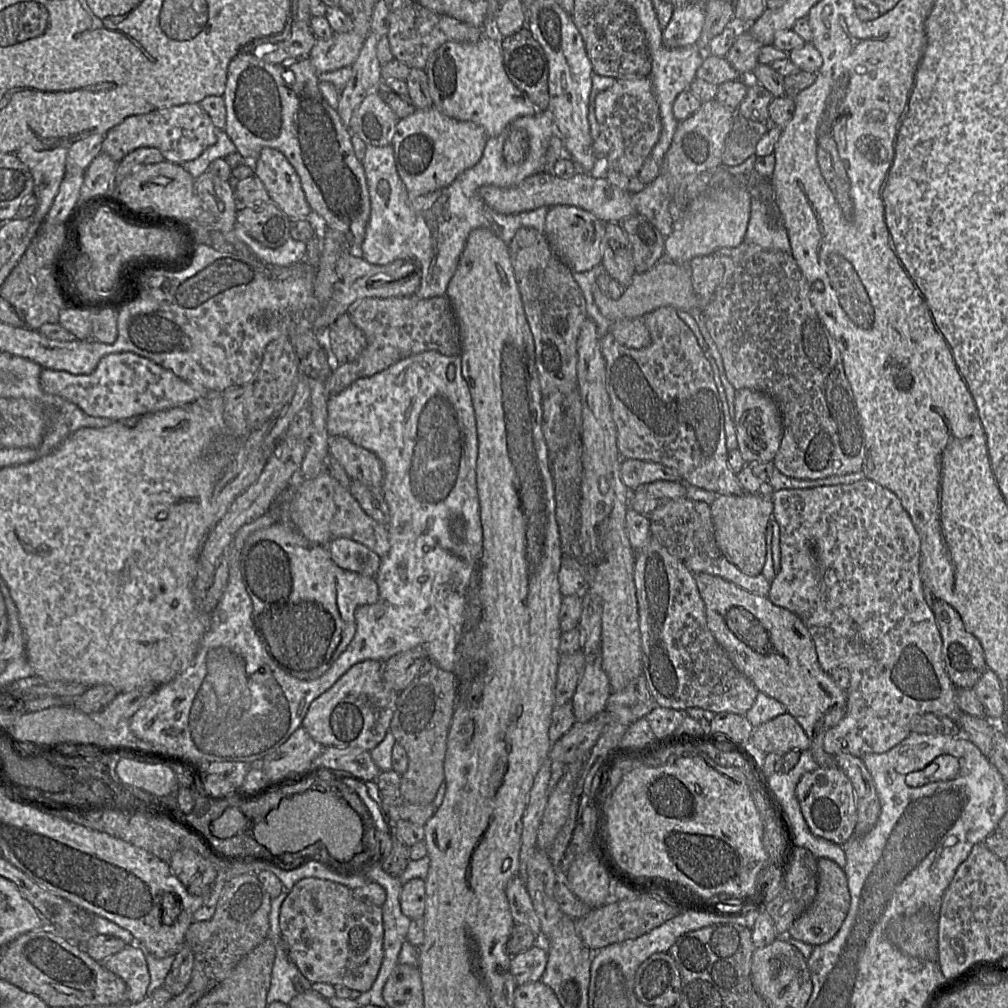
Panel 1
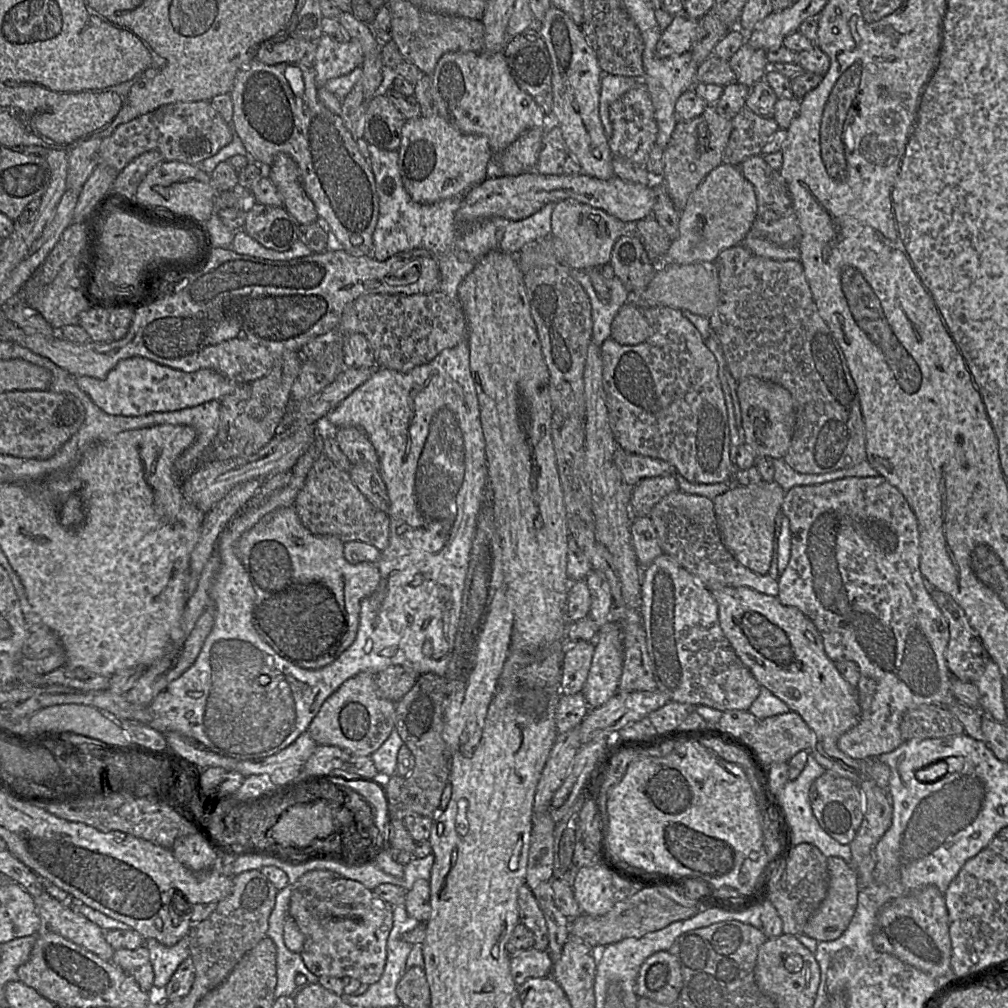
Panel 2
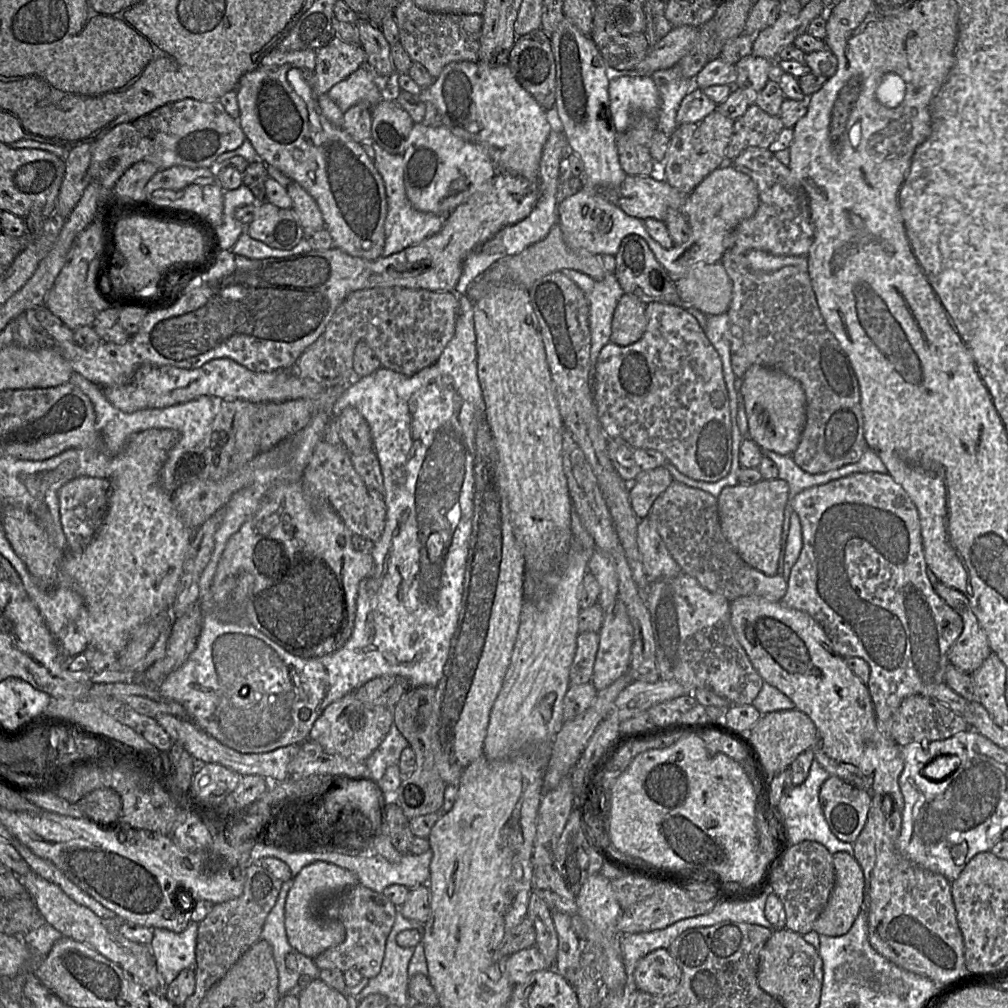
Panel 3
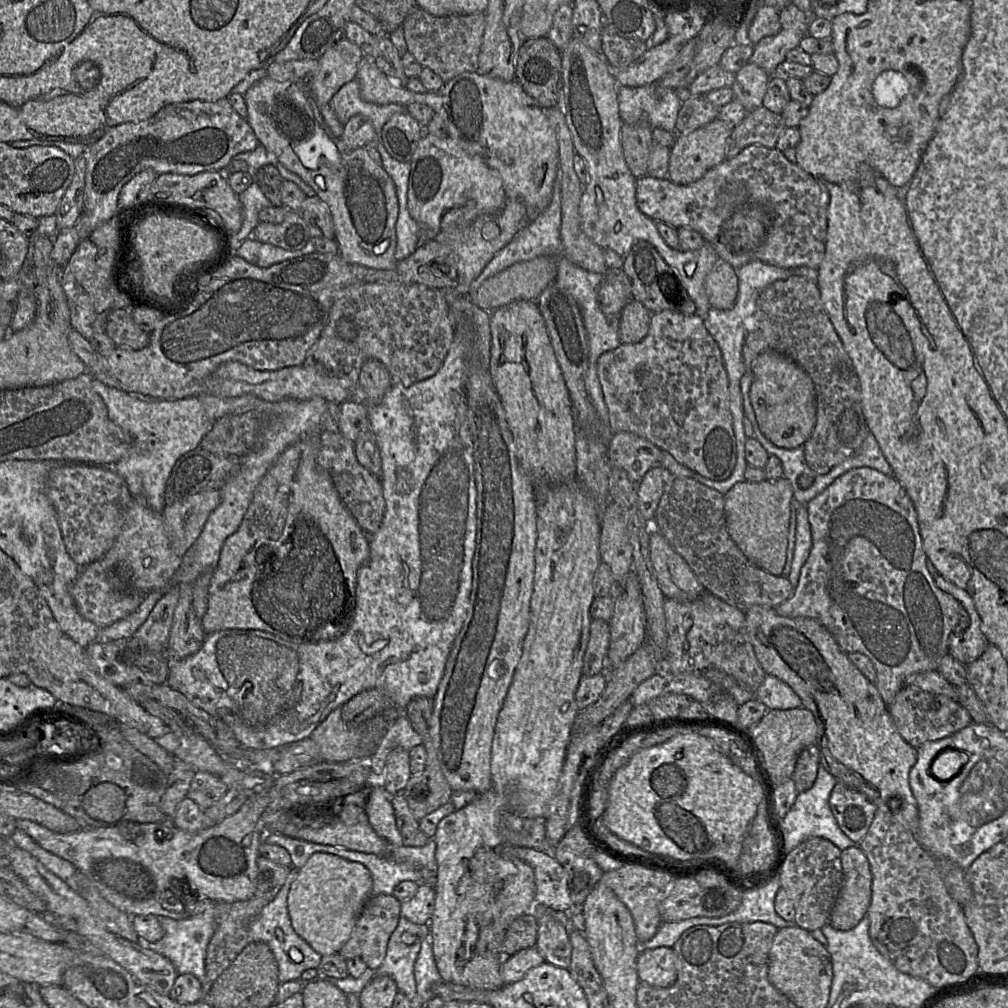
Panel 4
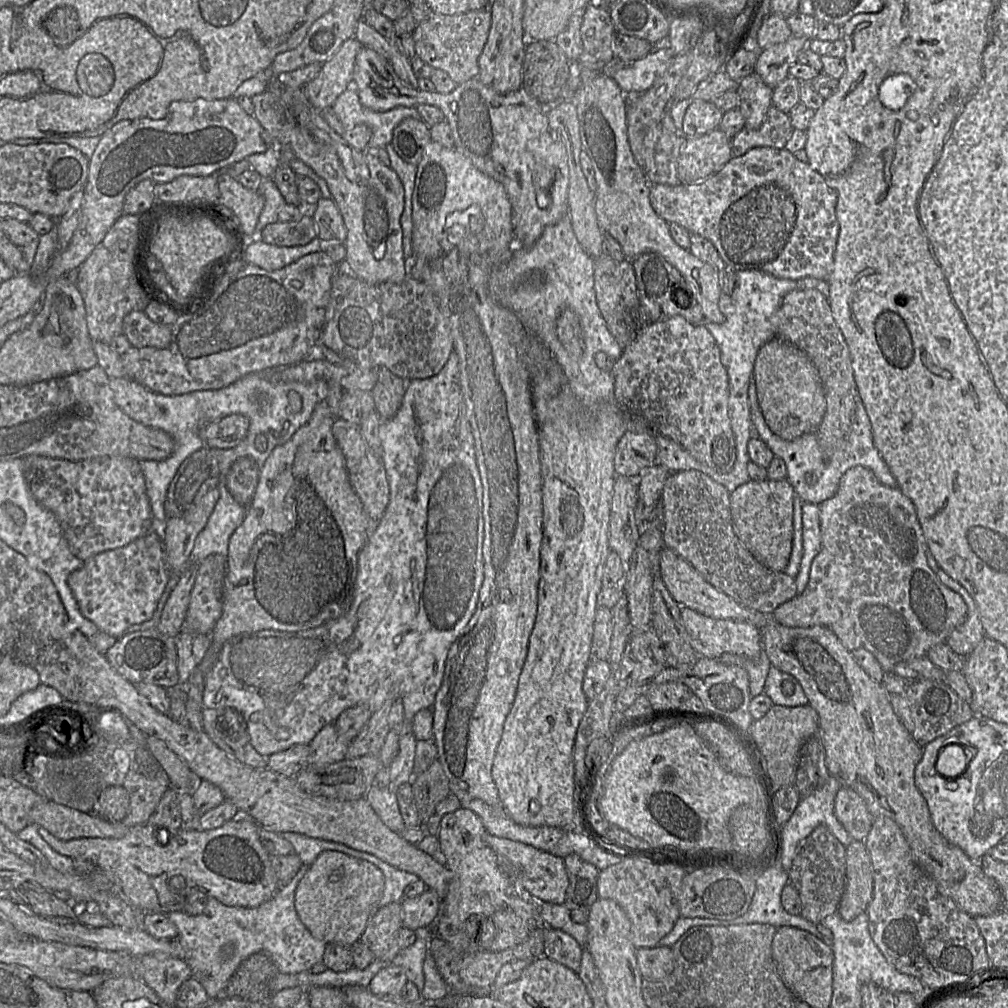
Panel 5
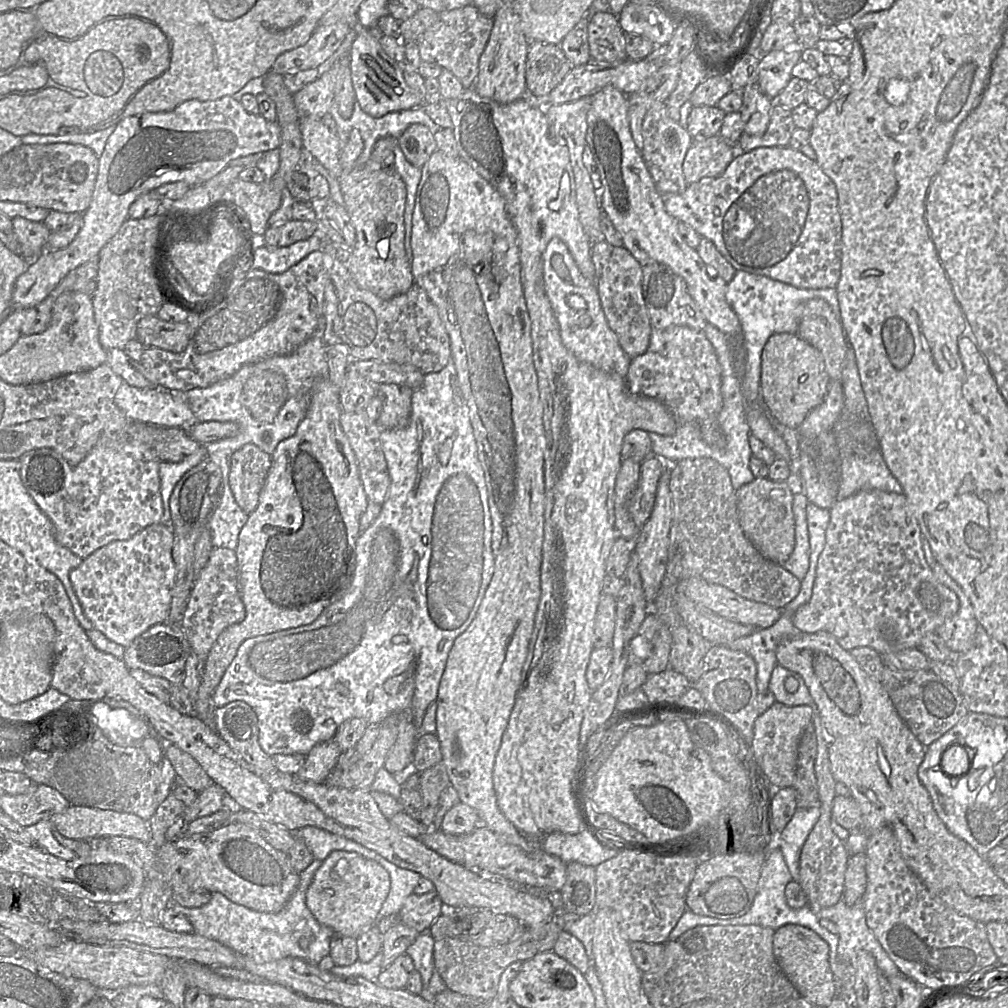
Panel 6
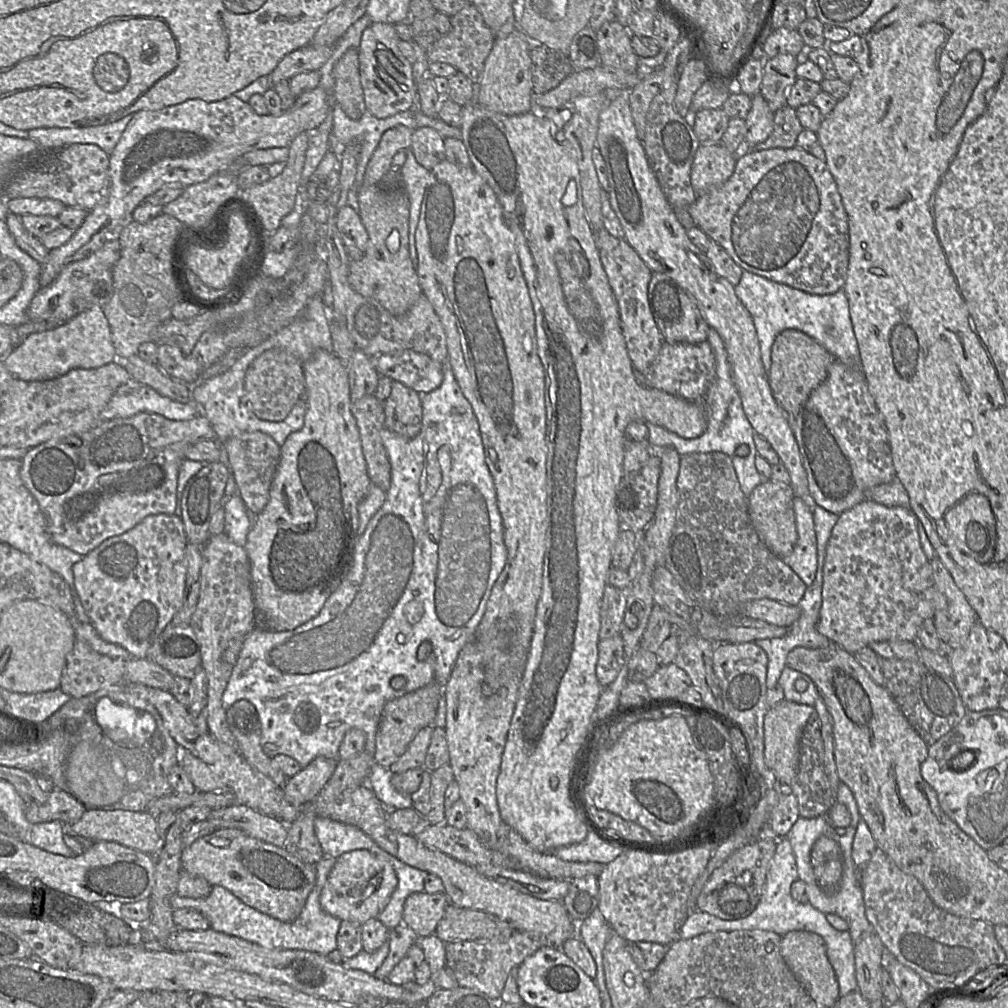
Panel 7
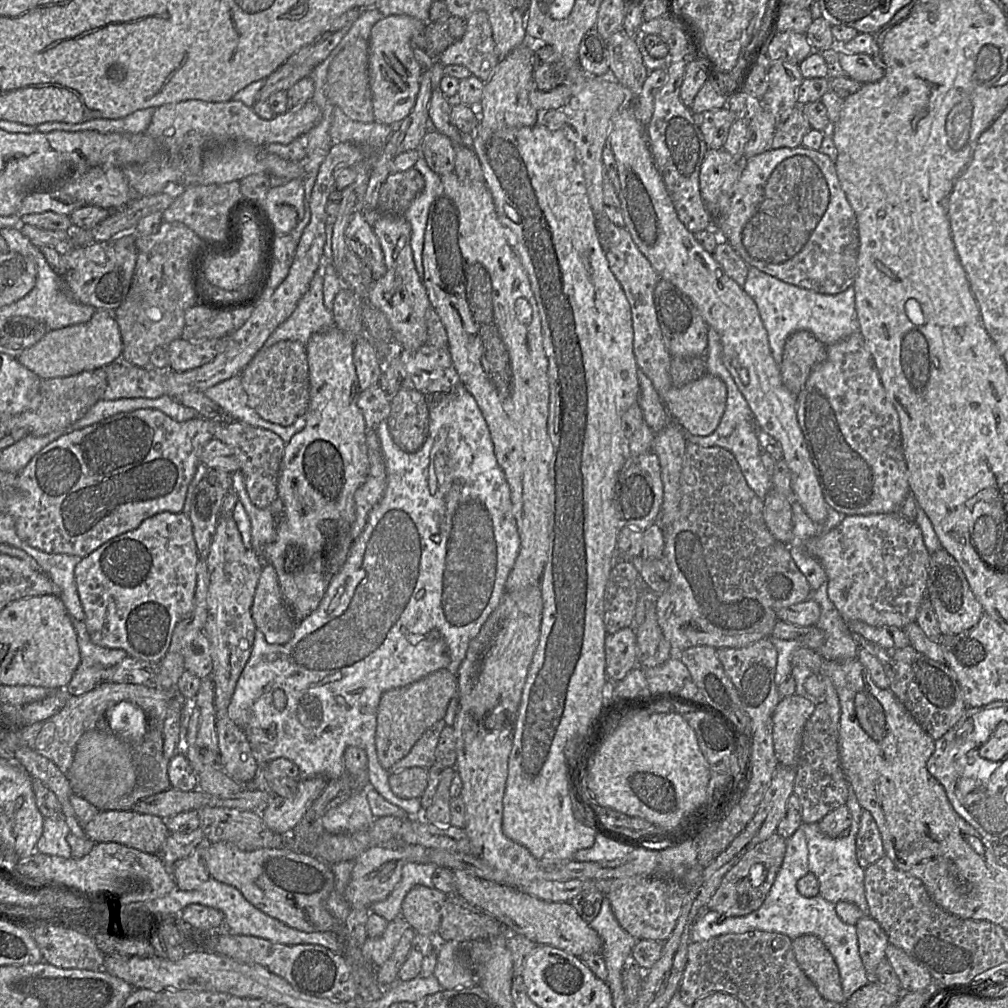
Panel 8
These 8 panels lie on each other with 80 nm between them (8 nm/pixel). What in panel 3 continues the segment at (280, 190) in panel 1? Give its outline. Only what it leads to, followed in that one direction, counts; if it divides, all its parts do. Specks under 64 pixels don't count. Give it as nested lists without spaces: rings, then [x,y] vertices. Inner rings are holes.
[[[297,182],[286,186],[292,199],[292,209],[299,217],[304,230],[321,230],[325,228],[322,213],[315,199]]]

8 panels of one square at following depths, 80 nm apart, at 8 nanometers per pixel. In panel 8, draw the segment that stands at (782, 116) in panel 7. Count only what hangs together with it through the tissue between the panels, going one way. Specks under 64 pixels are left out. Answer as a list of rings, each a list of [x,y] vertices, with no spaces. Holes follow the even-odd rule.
[[[801,106],[793,108],[787,119],[777,124],[771,148],[801,146],[803,137],[811,130]]]

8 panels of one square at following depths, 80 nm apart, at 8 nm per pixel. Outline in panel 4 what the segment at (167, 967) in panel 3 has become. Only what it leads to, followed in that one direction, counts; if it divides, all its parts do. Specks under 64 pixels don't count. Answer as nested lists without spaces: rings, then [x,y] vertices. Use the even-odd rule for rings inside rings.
[[[213,905],[201,914],[183,920],[175,920],[169,917],[158,918],[164,930],[164,935],[151,946],[171,961],[179,975],[189,973],[194,975],[201,983],[204,983],[206,950],[214,933]]]

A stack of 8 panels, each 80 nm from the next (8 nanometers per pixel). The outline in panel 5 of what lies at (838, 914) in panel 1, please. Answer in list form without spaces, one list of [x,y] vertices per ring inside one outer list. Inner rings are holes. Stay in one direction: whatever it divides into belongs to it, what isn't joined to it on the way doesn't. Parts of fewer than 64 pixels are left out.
[[[853,841],[846,847],[846,886],[837,912],[845,921],[852,921],[867,908],[873,897],[872,862],[864,841]]]

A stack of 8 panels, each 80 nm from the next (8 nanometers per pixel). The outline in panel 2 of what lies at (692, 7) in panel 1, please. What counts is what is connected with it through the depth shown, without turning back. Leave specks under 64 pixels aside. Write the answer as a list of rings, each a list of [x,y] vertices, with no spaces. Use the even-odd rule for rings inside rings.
[[[674,16],[672,23],[665,29],[656,45],[657,55],[668,58],[691,51],[698,31],[699,20]]]

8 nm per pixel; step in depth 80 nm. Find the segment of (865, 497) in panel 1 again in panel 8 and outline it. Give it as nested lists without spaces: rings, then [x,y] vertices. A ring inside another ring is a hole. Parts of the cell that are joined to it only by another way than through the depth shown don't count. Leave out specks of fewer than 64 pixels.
[[[897,512],[846,515],[836,527],[808,539],[803,549],[823,567],[828,598],[846,623],[860,621],[873,627],[894,626],[903,629],[915,621],[920,605],[927,597],[930,553],[914,521],[907,520]]]

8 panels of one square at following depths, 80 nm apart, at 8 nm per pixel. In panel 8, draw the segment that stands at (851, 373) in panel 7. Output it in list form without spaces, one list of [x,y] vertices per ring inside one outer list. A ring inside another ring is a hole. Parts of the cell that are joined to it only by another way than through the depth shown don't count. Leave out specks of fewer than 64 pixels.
[[[858,330],[846,339],[826,346],[826,352],[827,354],[825,360],[816,366],[810,373],[803,388],[797,394],[796,401],[797,421],[801,429],[803,442],[807,449],[809,460],[813,465],[815,475],[819,482],[823,498],[831,509],[844,515],[869,515],[893,512],[899,513],[900,506],[910,493],[907,465],[902,448],[899,417],[894,406],[886,397],[879,373],[874,365],[873,358],[865,344],[864,338]]]

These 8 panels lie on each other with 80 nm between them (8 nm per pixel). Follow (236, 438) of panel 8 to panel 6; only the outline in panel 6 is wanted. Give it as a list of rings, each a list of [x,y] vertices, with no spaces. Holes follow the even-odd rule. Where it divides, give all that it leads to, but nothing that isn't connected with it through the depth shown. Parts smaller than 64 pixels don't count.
[[[249,443],[233,453],[230,461],[229,487],[237,504],[247,513],[258,506],[272,457]]]

